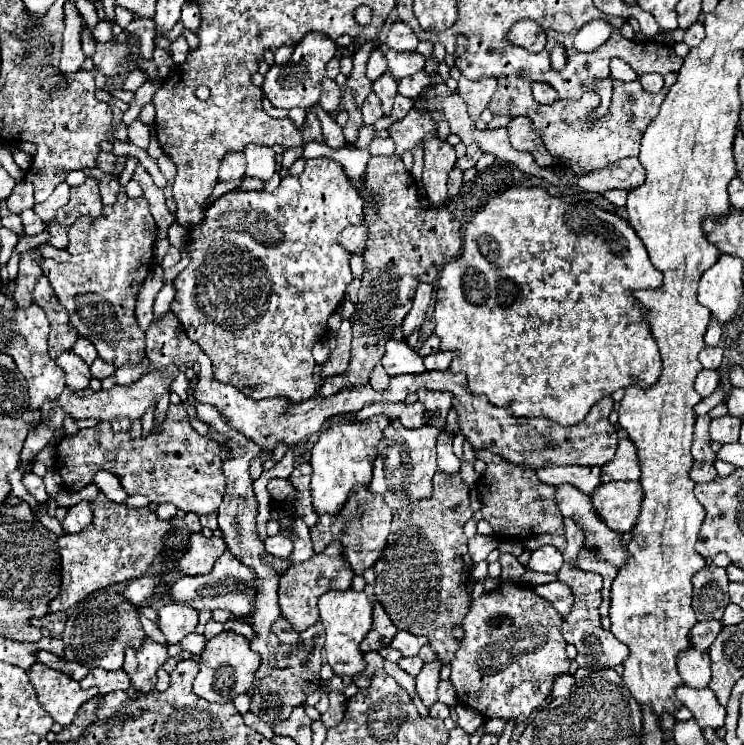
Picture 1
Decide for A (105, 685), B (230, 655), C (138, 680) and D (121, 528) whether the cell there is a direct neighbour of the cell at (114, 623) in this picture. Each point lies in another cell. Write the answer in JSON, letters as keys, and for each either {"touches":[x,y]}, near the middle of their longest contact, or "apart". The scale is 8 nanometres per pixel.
{"A":{"touches":[106,668]},"B":"apart","C":{"touches":[131,646]},"D":{"touches":[85,597]}}

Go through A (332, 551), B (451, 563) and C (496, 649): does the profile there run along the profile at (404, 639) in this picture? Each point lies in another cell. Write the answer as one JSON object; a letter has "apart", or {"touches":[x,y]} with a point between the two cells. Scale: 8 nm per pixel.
{"A":"apart","B":{"touches":[418,635]},"C":"apart"}

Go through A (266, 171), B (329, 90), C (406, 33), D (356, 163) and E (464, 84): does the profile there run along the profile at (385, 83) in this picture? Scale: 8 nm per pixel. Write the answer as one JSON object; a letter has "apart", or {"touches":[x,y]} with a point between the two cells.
{"A":"apart","B":"apart","C":"apart","D":"apart","E":"apart"}

